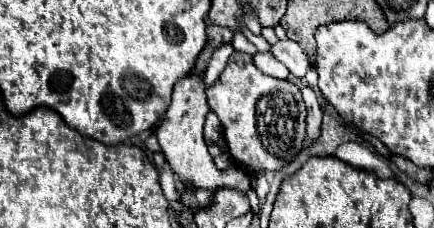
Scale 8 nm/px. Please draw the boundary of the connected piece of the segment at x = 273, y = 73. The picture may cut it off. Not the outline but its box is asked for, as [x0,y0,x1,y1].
[254,53,290,79]

